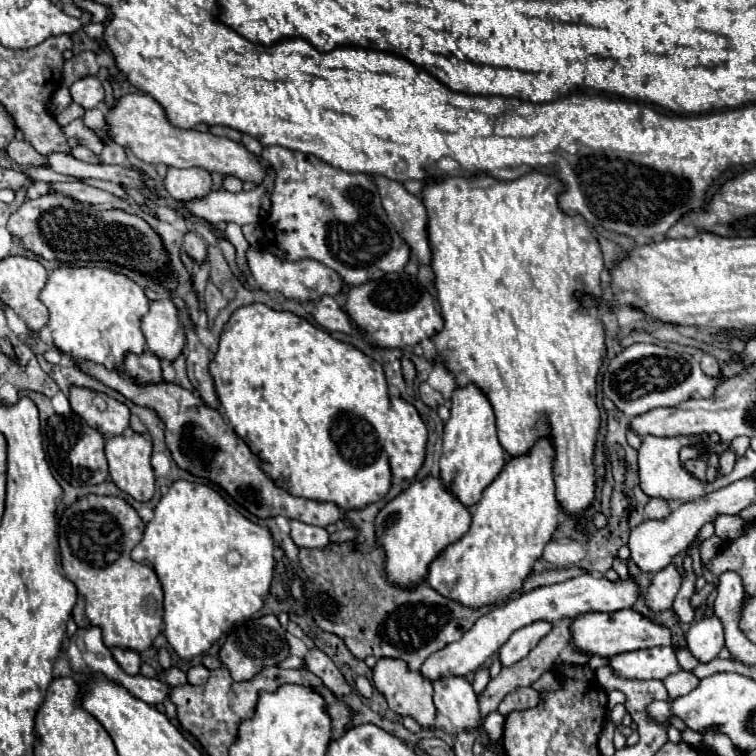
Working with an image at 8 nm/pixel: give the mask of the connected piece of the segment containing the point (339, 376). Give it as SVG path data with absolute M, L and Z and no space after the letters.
M251 303L251 305L245 305L245 307L237 309L231 315L229 323L225 325L225 329L221 333L219 351L217 351L215 359L211 361L211 375L213 375L213 381L215 381L215 391L217 391L217 397L219 397L221 413L227 417L231 429L249 447L253 447L251 451L259 457L263 471L267 471L267 477L271 477L277 483L277 487L283 487L291 495L299 495L299 497L305 497L305 499L311 499L311 501L321 501L321 503L335 503L343 511L363 509L371 503L381 501L387 495L389 485L391 485L391 472L399 479L413 479L419 473L419 469L425 461L428 429L425 427L425 423L421 421L421 417L419 417L419 413L413 405L409 405L407 401L403 401L399 397L391 398L388 393L383 367L377 361L373 361L371 357L357 351L355 347L351 347L347 343L341 343L341 341L335 341L327 331L317 329L309 321L305 321L305 319L297 321L295 313L275 311L275 309L269 309L263 303Z

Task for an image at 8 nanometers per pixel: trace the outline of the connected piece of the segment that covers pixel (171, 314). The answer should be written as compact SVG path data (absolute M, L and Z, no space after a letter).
M153 301L141 321L141 329L151 353L159 359L175 361L185 347L185 331L177 319L173 301Z

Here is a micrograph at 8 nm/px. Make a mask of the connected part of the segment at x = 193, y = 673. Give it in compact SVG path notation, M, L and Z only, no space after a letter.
M203 665L191 667L189 673L187 673L187 677L189 677L189 683L191 683L191 685L203 685L203 683L207 683L207 679L209 679L209 669L203 667Z

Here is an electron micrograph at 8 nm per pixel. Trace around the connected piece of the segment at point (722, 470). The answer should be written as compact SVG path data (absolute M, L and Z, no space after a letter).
M724 453L719 458L719 477L725 477L733 471L733 465L735 465L735 457L729 455L729 453Z

